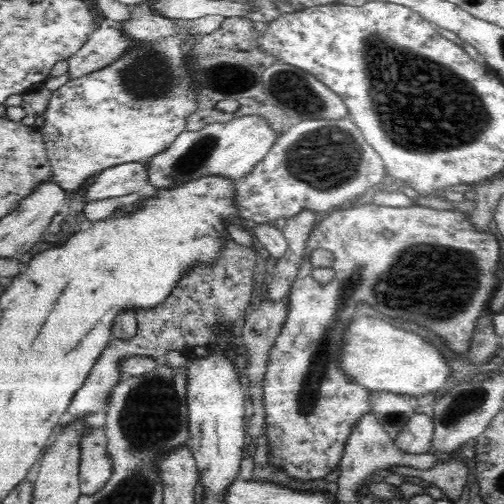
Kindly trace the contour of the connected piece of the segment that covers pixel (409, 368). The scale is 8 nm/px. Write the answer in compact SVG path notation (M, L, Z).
M356 316L342 338L340 367L350 379L366 389L408 396L420 396L428 392L442 392L450 376L450 364L440 350L426 342L420 334L396 328L394 324L378 318Z

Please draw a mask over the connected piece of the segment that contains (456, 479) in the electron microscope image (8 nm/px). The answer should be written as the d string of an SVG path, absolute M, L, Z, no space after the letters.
M460 459L440 461L434 468L422 470L409 466L388 467L388 471L405 477L416 476L428 481L431 486L439 488L446 494L446 499L450 502L458 503L462 492L468 487L469 468Z

